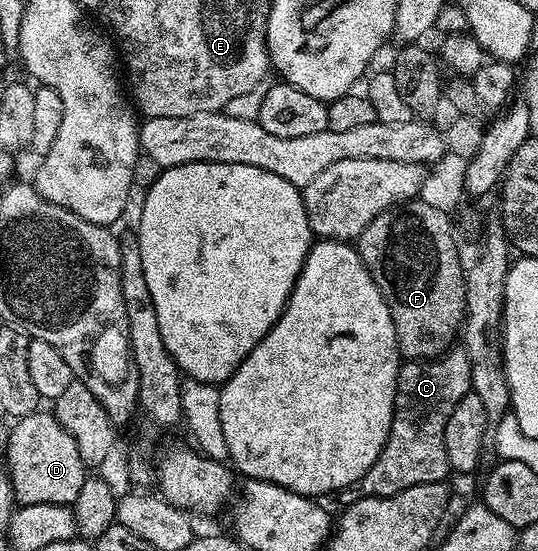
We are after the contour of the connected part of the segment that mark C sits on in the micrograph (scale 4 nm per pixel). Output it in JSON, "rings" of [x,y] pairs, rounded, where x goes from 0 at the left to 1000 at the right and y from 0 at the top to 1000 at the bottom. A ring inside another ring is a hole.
{"rings":[[[842,632],[801,653],[758,653],[736,684],[736,724],[717,806],[658,889],[671,904],[732,900],[777,878],[823,875],[836,860],[829,828],[829,762],[877,704],[874,653],[861,633]]]}

